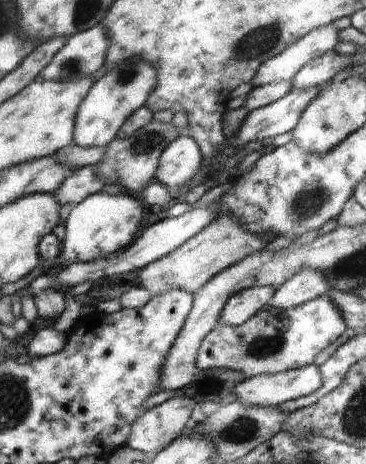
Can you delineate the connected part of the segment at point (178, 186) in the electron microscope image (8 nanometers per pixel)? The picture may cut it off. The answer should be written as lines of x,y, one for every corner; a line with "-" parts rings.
182,134
160,155
155,180
178,195
199,171
203,159
196,141
189,134

